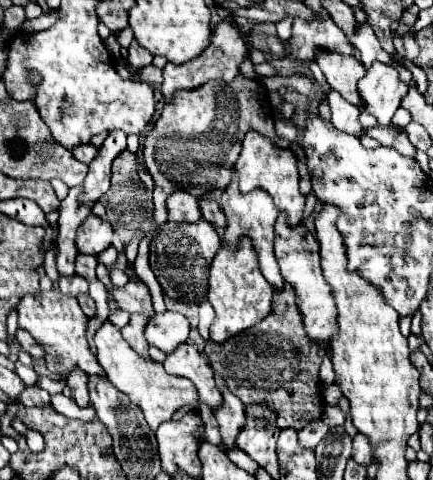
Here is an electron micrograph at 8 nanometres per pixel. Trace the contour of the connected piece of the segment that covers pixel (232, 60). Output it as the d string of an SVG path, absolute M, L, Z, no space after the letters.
M229 19L221 21L215 27L215 31L211 33L211 45L207 45L207 49L203 49L203 53L199 57L195 57L195 61L187 61L187 65L175 65L175 63L165 65L161 91L163 91L165 99L171 99L175 89L193 89L193 87L207 83L209 79L231 81L239 73L239 65L245 59L247 59L247 37L245 37L245 33L241 33L235 27L235 23L229 23Z

